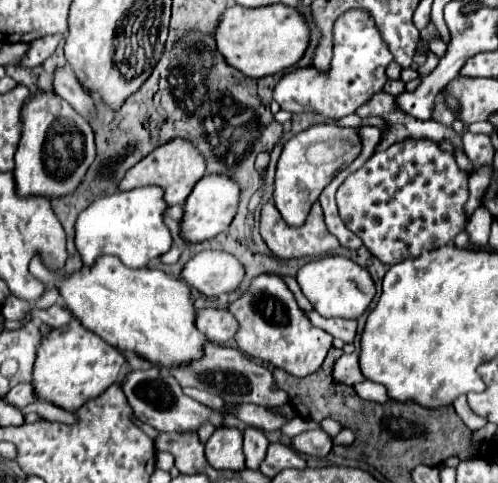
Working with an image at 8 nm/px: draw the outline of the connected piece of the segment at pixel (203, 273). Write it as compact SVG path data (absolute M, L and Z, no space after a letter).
M207 250L193 256L179 274L179 280L197 288L205 296L221 296L233 292L243 278L243 266L227 252Z

